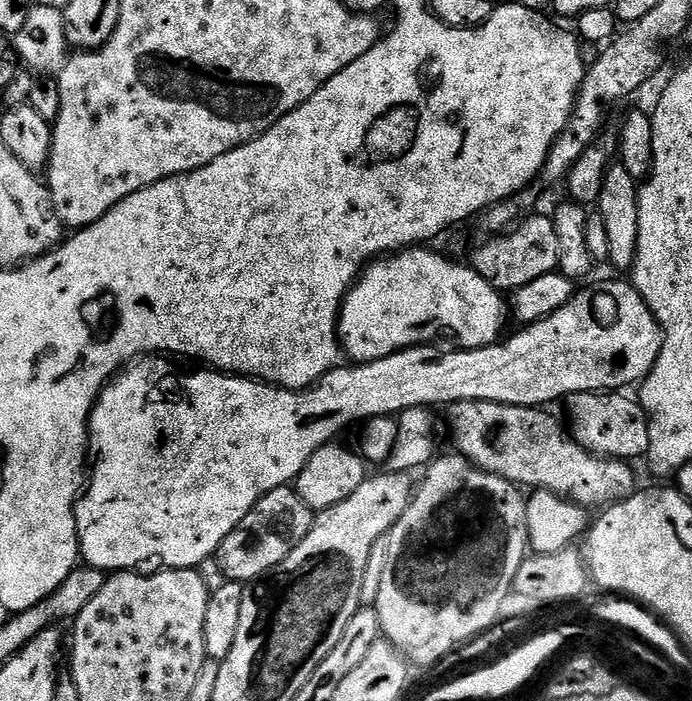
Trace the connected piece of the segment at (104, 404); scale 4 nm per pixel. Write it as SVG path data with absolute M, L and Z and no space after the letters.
M604 280L604 281L602 281L602 282L601 282L601 284L592 284L592 285L591 285L591 284L592 284L592 283L589 283L589 284L588 284L588 285L587 285L587 286L584 286L584 287L588 287L588 286L589 286L589 288L584 288L584 289L582 289L582 290L581 290L581 292L580 292L580 289L579 289L579 291L577 291L577 292L576 292L576 293L575 293L575 295L573 295L573 298L572 298L572 300L571 300L571 301L570 301L570 302L566 302L566 306L562 306L562 310L558 310L558 311L557 311L557 312L555 312L555 313L554 313L554 314L550 314L550 318L546 318L546 319L545 319L545 320L540 320L540 321L538 321L538 323L536 323L536 324L530 324L530 325L527 325L527 326L524 326L524 327L521 327L521 328L520 328L520 329L519 329L519 331L520 331L520 333L518 333L518 334L517 334L517 336L512 336L512 337L510 337L510 338L509 338L509 340L508 340L508 341L506 341L506 340L507 340L507 339L505 339L505 340L504 340L504 341L503 341L503 342L497 342L497 343L494 343L494 344L488 344L488 345L487 345L487 346L486 346L486 347L485 347L485 348L466 348L466 349L463 349L463 350L455 350L455 351L456 351L456 352L439 352L439 350L438 350L438 349L436 349L436 348L432 348L432 347L436 347L436 346L417 346L417 347L415 347L415 348L403 348L403 350L402 350L402 351L401 351L401 352L395 352L395 353L394 353L394 354L390 354L390 355L389 355L389 356L387 356L387 357L386 357L386 358L378 358L378 359L377 359L377 360L375 360L375 361L374 361L374 362L370 362L370 363L369 363L369 364L356 364L356 365L355 365L355 366L348 366L348 367L352 367L352 368L343 368L343 366L337 366L337 367L335 367L335 368L332 368L332 369L331 369L331 370L329 370L329 372L327 372L327 374L326 374L326 375L324 375L324 376L323 376L323 377L322 377L322 378L321 378L321 380L319 380L319 382L318 382L318 383L317 383L317 384L316 384L316 385L315 385L315 386L313 386L313 387L311 387L311 388L309 388L309 389L307 389L307 390L297 390L297 389L295 389L295 388L278 388L278 387L276 387L276 385L275 385L275 384L266 384L266 383L263 383L263 382L261 382L261 381L259 381L259 380L257 380L257 379L255 379L255 378L249 378L249 377L246 377L246 376L241 376L241 375L239 375L239 374L230 374L230 375L228 375L228 376L227 376L227 378L226 378L226 379L224 379L224 380L220 380L220 376L191 376L191 377L190 377L190 378L189 378L189 376L176 376L176 372L172 372L172 368L168 368L168 360L167 360L167 362L166 362L166 363L165 363L165 364L144 364L144 363L143 363L143 362L141 362L141 361L140 361L140 360L139 360L139 359L137 359L137 360L136 360L136 361L135 361L135 362L133 362L133 363L131 363L131 364L129 364L129 365L127 365L127 367L125 367L125 368L124 368L124 369L123 369L123 371L121 371L121 372L120 372L120 373L119 373L119 374L117 374L117 375L115 375L115 376L113 376L113 377L112 377L112 379L111 379L111 380L109 380L109 381L108 381L108 385L106 385L106 386L105 386L105 388L103 388L103 389L102 389L102 390L101 390L101 392L100 392L100 397L98 397L98 399L97 399L97 400L96 400L96 405L95 405L95 406L94 406L94 407L93 407L93 408L92 408L92 413L91 413L91 414L90 414L90 418L89 418L89 419L88 419L88 447L89 447L89 449L90 449L90 452L91 452L91 455L92 455L92 456L93 456L93 457L94 457L94 463L93 463L93 464L92 464L92 465L91 465L91 468L90 468L90 479L89 479L89 480L88 480L88 481L87 481L87 484L86 484L86 487L85 487L85 488L84 488L84 489L83 489L83 492L82 492L82 495L81 495L81 497L80 497L80 499L79 499L79 500L77 500L77 502L76 502L76 529L77 529L77 530L78 530L78 538L79 538L79 539L80 539L80 555L81 555L81 557L82 557L82 560L83 560L83 563L84 563L84 564L85 564L85 565L87 565L87 567L89 567L89 568L100 568L100 569L101 569L101 570L102 570L102 571L103 571L103 572L104 572L104 573L106 573L106 574L111 574L111 573L114 573L114 572L123 572L123 571L125 571L125 570L136 570L136 569L139 569L139 568L140 568L140 567L141 567L141 566L140 566L140 565L139 565L139 564L148 564L148 563L150 563L150 562L151 562L151 560L161 560L161 562L162 562L162 563L161 563L161 565L163 565L163 567L164 567L164 568L196 568L196 567L197 567L197 566L200 566L200 565L201 565L201 564L202 564L202 563L203 563L203 561L204 561L204 560L206 560L206 559L207 559L207 558L209 558L209 557L215 557L215 554L216 554L216 552L217 552L217 550L218 550L218 549L220 549L220 543L221 543L221 542L222 542L222 541L224 541L224 540L225 540L225 539L226 539L226 538L227 538L227 537L228 537L228 535L229 535L229 534L230 534L230 533L232 533L232 531L233 531L233 530L234 530L234 529L235 529L235 528L236 528L236 527L238 527L238 526L239 526L239 524L240 524L240 523L241 523L241 522L242 522L242 518L246 518L246 514L250 514L250 510L251 510L251 509L252 509L252 507L254 507L254 505L256 505L256 504L257 504L257 502L259 502L259 500L260 500L260 499L261 499L261 498L262 498L262 497L264 497L264 496L265 496L265 495L266 495L266 494L270 494L270 493L271 493L271 492L273 492L273 491L274 491L274 490L278 490L278 489L279 489L279 488L286 488L286 487L289 487L289 485L291 485L291 484L292 484L292 483L293 483L293 482L294 482L294 481L296 481L296 479L297 479L297 478L298 478L298 474L302 474L302 470L303 470L303 469L304 469L304 467L305 467L305 466L306 466L306 462L310 462L310 458L314 458L314 454L315 454L315 453L316 453L316 452L317 452L317 451L318 451L318 449L320 449L320 448L321 448L321 447L322 447L322 446L326 446L326 445L327 445L327 444L330 444L330 443L333 443L333 441L335 441L335 440L336 440L336 439L337 439L337 437L339 437L339 436L336 436L336 435L338 435L338 434L339 434L339 432L340 432L340 431L342 431L342 430L343 430L343 428L348 428L348 427L350 427L350 426L351 426L351 424L352 424L352 423L354 423L354 424L353 424L353 425L355 425L355 424L356 424L356 423L357 423L357 422L363 422L363 421L365 421L365 420L369 420L369 419L370 419L370 418L374 418L374 417L375 417L375 416L390 416L390 417L395 417L395 416L396 416L396 415L397 415L397 414L399 414L399 413L401 413L401 412L405 412L405 411L406 411L406 410L410 410L410 409L411 409L411 408L426 408L426 409L431 409L431 408L432 408L432 407L433 407L433 405L432 405L432 404L444 404L444 405L443 405L443 406L451 406L451 405L453 405L453 404L457 404L457 403L458 403L458 402L462 402L462 401L463 401L463 400L485 400L485 401L486 401L486 402L498 402L498 403L499 403L499 404L513 404L513 405L514 405L514 406L526 406L526 407L527 407L527 408L538 408L538 407L541 407L541 406L552 406L552 405L548 405L548 404L552 404L552 403L554 403L554 402L555 402L555 400L560 400L560 399L561 399L561 400L560 400L560 401L563 401L563 400L564 400L564 399L565 399L565 398L567 398L567 397L569 397L569 396L572 396L572 395L576 395L576 394L578 394L578 393L579 393L579 392L593 392L593 393L611 393L611 392L612 392L612 391L613 391L613 390L624 390L624 389L626 389L626 388L624 388L624 387L626 387L626 386L627 386L627 384L633 384L633 386L636 386L636 385L639 385L639 384L640 384L640 383L641 383L641 382L642 382L642 381L643 381L643 380L645 380L645 379L646 379L646 377L647 377L647 376L648 376L648 375L649 375L649 374L650 374L650 370L651 370L651 369L652 369L652 367L653 367L653 366L654 366L654 362L658 362L658 354L659 354L659 353L660 353L660 351L661 351L661 350L662 350L662 342L663 342L663 341L664 341L664 335L663 335L663 334L662 334L662 330L661 330L661 329L660 329L660 324L659 324L659 322L657 322L657 320L656 320L656 319L655 319L655 318L654 318L654 314L653 314L653 313L652 313L652 311L650 311L650 309L649 309L649 308L648 308L648 307L647 307L647 306L646 306L646 302L645 302L645 301L644 301L644 299L643 299L643 298L641 298L641 296L639 296L639 294L637 294L637 292L636 292L636 290L635 290L635 288L633 288L633 287L632 287L632 285L631 285L631 283L628 283L628 282L625 282L625 281L624 281L624 284L623 284L623 282L622 282L622 281L620 281L620 280Z

